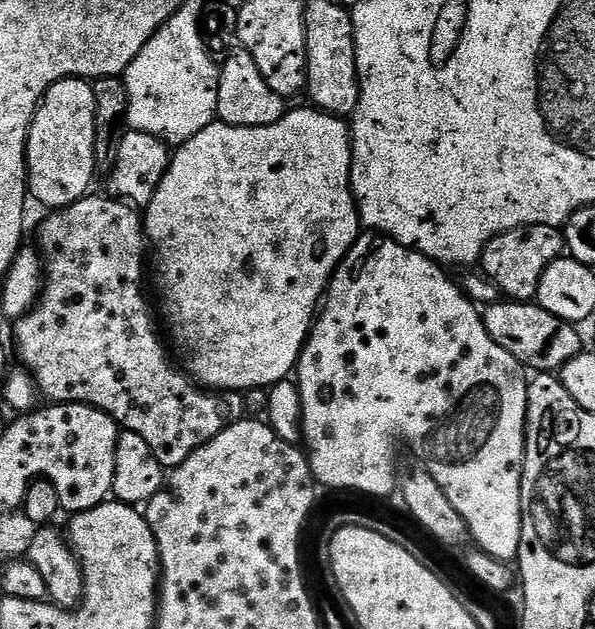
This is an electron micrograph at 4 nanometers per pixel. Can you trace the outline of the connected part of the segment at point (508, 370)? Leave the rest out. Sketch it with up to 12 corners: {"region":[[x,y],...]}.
{"region":[[359,233],[296,381],[315,483],[398,442],[513,563],[523,367],[439,263]]}

